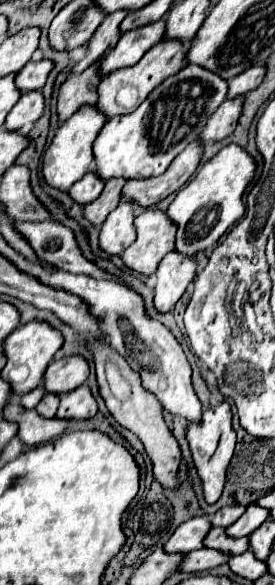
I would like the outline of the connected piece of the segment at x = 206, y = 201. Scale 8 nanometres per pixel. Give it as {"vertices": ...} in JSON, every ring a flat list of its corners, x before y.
{"vertices":[[225,146,217,156,201,166,201,170,185,184,165,210,167,218,177,226,175,252,191,258,217,244,217,240,243,216,243,192,255,176,255,160,239,146]]}

